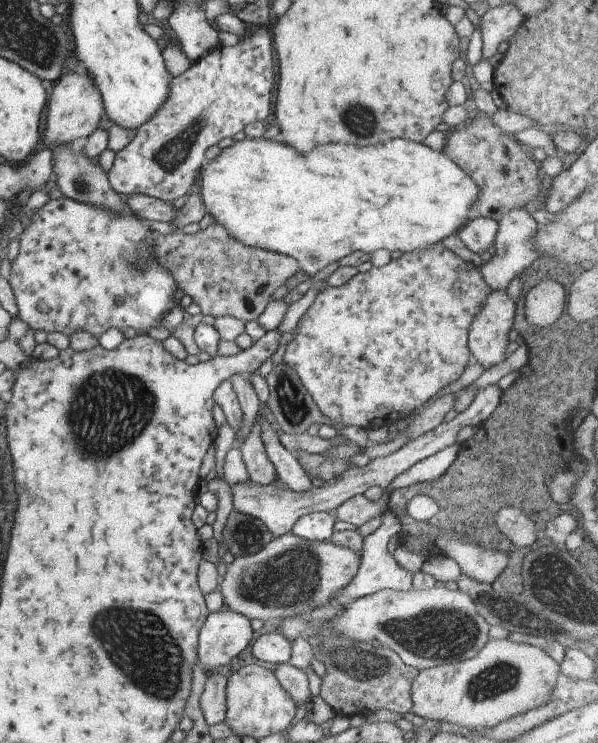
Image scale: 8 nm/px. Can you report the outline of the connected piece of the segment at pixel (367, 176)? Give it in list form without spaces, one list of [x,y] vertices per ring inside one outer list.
[[[239,136],[235,142],[227,148],[223,148],[213,160],[208,160],[205,166],[201,166],[201,170],[196,174],[197,188],[201,185],[201,198],[204,210],[213,219],[212,223],[221,225],[225,232],[237,243],[241,243],[246,247],[261,249],[281,253],[298,262],[299,268],[311,276],[316,274],[321,268],[327,266],[333,260],[339,260],[345,255],[359,251],[368,253],[373,250],[399,250],[399,252],[408,253],[411,251],[420,251],[425,247],[435,247],[437,243],[441,243],[441,238],[448,234],[455,234],[460,231],[460,226],[464,225],[471,218],[471,208],[476,199],[477,192],[481,192],[481,188],[473,182],[473,178],[469,176],[463,169],[458,168],[457,164],[449,156],[445,156],[445,152],[433,152],[431,148],[427,148],[423,144],[416,142],[414,139],[393,139],[389,140],[389,144],[375,144],[375,146],[351,146],[351,144],[321,144],[317,148],[313,148],[311,152],[307,152],[305,156],[293,152],[293,148],[289,148],[287,144],[279,144],[275,140],[263,140]]]

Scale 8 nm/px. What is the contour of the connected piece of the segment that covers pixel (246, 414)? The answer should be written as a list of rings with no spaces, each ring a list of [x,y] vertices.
[[[233,373],[227,380],[231,383],[238,398],[240,411],[242,412],[242,428],[235,433],[235,444],[239,444],[244,434],[250,429],[255,413],[258,412],[262,400],[253,391],[251,384],[243,373]]]

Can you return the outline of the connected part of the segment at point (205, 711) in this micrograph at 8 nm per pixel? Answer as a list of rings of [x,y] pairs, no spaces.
[[[209,673],[209,679],[204,682],[199,706],[203,720],[211,726],[225,718],[226,713],[226,676]]]

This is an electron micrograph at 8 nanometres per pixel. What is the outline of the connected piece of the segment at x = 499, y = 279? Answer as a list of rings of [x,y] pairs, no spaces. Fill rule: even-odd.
[[[515,207],[507,212],[502,212],[497,224],[495,238],[493,239],[493,244],[495,244],[493,254],[490,254],[488,259],[484,258],[477,270],[489,289],[505,291],[506,285],[513,276],[525,272],[531,263],[542,261],[528,241],[531,233],[535,232],[539,225],[523,207]]]

